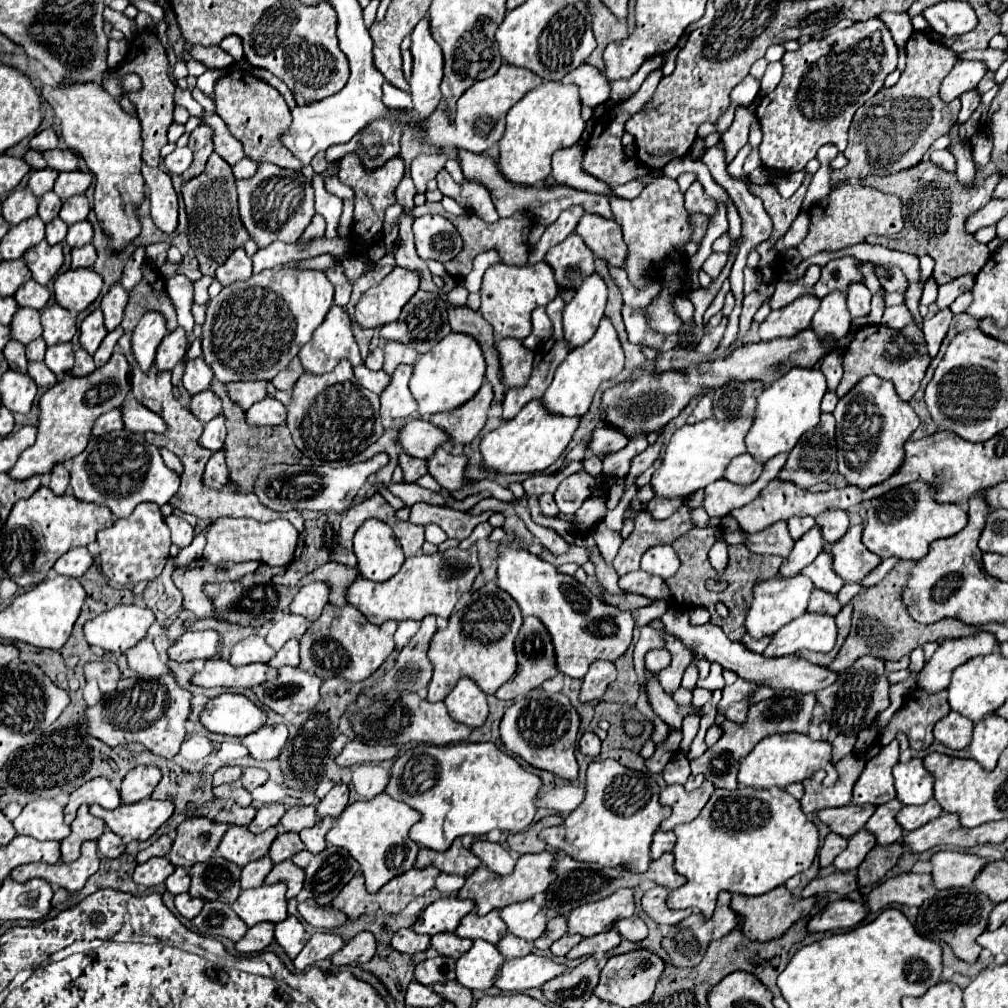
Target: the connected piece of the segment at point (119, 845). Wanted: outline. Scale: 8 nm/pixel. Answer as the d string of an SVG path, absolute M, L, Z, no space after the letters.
M104 831L102 837L98 839L98 849L100 849L100 853L102 853L104 857L116 859L116 857L120 857L120 855L126 851L126 845L124 845L122 837L118 837L116 833Z

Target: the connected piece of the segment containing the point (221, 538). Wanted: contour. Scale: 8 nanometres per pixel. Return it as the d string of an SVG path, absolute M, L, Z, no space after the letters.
M221 517L210 525L206 539L208 541L206 541L206 547L204 547L204 559L208 563L258 561L258 563L264 563L264 565L270 565L270 567L276 567L276 565L284 567L294 557L294 549L296 549L296 541L298 541L298 531L286 519L258 523L258 521L246 517L237 519Z

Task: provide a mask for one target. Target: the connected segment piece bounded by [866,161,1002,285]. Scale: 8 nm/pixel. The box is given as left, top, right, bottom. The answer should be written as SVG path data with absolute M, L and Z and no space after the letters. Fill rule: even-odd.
M922 161L922 163L914 165L912 169L906 169L906 171L900 171L900 173L866 179L866 183L870 187L880 189L882 193L898 195L902 199L902 203L910 207L908 217L904 221L904 231L898 237L870 235L870 237L866 237L866 243L904 251L904 253L910 253L910 255L916 255L916 257L930 255L934 259L932 277L934 277L936 285L944 285L946 281L956 279L960 275L976 275L984 267L984 263L988 261L986 257L990 257L990 251L988 251L986 245L976 243L974 237L964 231L964 223L966 223L968 215L972 215L974 211L978 211L980 207L984 207L990 201L992 187L996 187L1000 177L1002 177L1002 173L998 171L996 175L990 175L984 183L974 183L974 187L972 185L964 187L958 181L956 173L944 171L942 167L934 165L932 161ZM924 191L926 191L926 217L924 217L924 213L920 213L920 219L914 221L918 217L918 211L914 209L916 197L924 195Z

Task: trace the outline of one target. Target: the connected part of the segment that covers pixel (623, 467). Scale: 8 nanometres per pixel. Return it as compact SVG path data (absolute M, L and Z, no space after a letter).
M640 435L640 437L632 439L622 451L618 451L618 453L608 455L606 459L602 459L602 471L604 471L604 475L622 479L622 477L628 473L632 459L634 459L638 453L642 453L646 447L648 447L646 435Z

